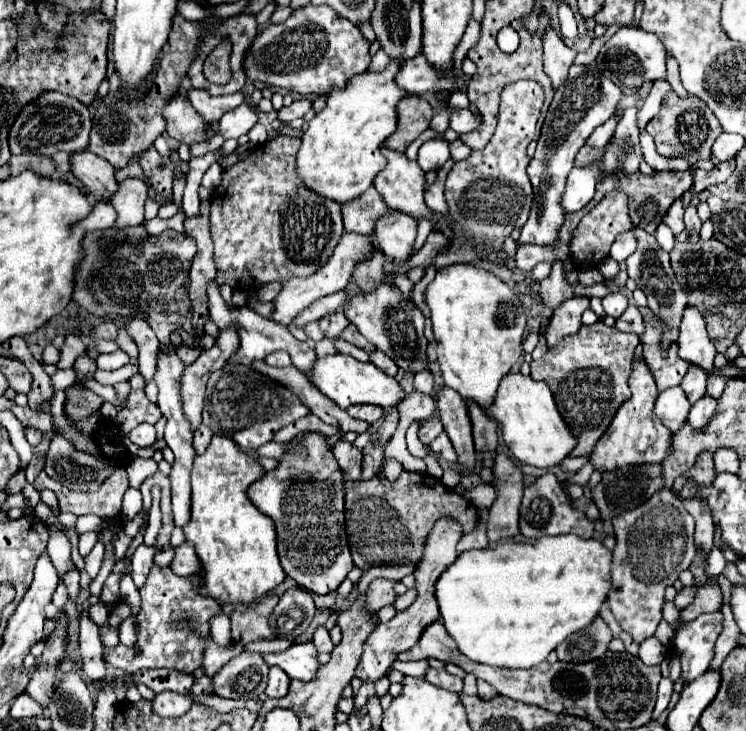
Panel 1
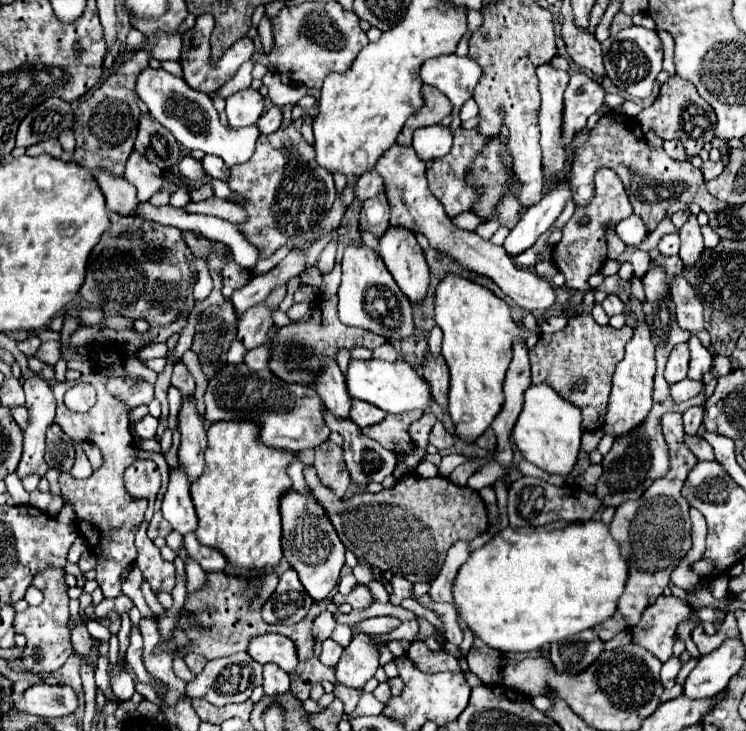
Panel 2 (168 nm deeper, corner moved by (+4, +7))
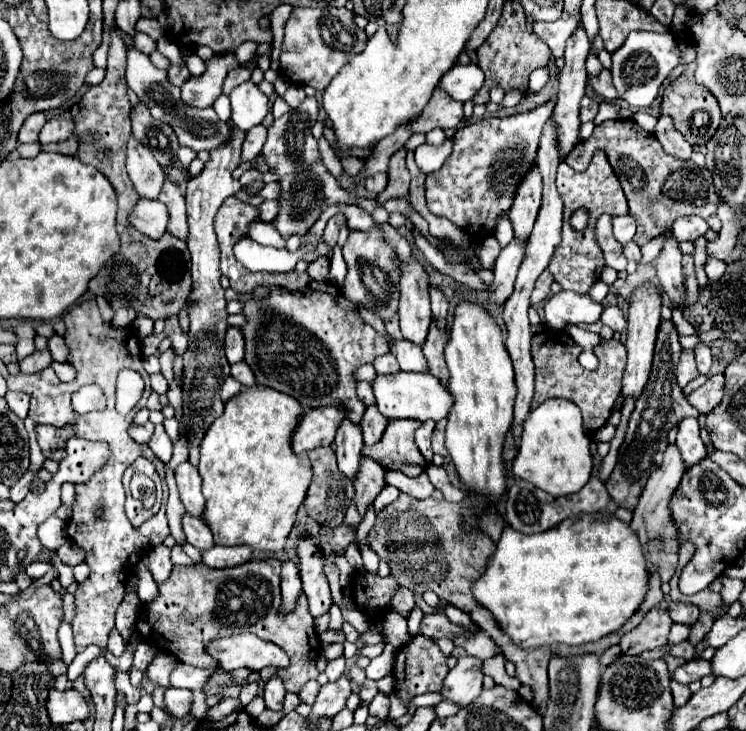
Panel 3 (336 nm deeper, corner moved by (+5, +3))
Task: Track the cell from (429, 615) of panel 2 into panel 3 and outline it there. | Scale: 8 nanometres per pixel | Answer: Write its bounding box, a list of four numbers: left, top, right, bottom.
[454,631,500,659]

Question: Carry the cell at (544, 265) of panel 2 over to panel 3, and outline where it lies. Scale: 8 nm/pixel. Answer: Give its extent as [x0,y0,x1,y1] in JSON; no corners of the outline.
[532,269,554,305]

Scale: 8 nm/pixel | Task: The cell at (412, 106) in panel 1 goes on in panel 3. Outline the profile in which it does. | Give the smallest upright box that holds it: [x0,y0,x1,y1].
[412,87,464,133]

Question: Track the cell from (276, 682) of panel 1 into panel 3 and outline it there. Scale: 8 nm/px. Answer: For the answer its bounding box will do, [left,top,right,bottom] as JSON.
[264,677,286,711]

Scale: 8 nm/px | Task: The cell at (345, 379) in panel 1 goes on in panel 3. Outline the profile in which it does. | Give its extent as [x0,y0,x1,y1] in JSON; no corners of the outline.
[374,373,454,421]

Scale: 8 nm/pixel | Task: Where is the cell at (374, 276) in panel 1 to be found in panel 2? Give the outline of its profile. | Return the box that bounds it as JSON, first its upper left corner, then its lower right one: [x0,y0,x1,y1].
[359,195,389,237]

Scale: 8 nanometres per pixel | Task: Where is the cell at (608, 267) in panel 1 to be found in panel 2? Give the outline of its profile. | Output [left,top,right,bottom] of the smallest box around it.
[607,231,625,259]

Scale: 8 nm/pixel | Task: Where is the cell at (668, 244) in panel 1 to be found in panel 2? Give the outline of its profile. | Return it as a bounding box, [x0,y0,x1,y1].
[657,233,679,255]

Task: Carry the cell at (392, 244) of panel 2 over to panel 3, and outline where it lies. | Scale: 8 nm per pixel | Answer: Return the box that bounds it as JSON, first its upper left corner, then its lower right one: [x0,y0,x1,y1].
[398,257,432,347]

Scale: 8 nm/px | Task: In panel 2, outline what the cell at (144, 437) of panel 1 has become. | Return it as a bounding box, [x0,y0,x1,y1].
[133,415,159,439]

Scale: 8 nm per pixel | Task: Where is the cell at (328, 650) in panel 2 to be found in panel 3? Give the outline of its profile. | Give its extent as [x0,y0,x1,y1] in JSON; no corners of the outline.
[324,657,346,681]

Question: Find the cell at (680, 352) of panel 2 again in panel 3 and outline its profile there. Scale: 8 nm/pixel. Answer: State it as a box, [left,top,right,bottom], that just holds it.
[676,349,698,387]

